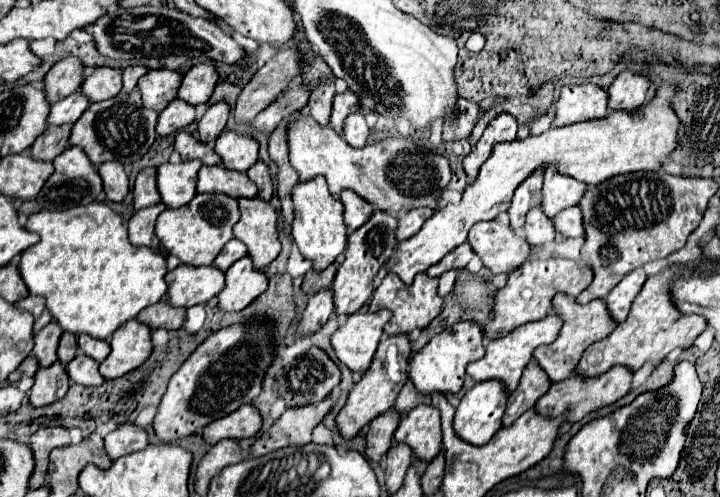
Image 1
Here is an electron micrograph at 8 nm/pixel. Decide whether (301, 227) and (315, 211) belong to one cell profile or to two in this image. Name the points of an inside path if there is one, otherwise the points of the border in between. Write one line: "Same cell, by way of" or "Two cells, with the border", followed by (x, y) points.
Same cell, by way of (302, 228), (307, 223)

